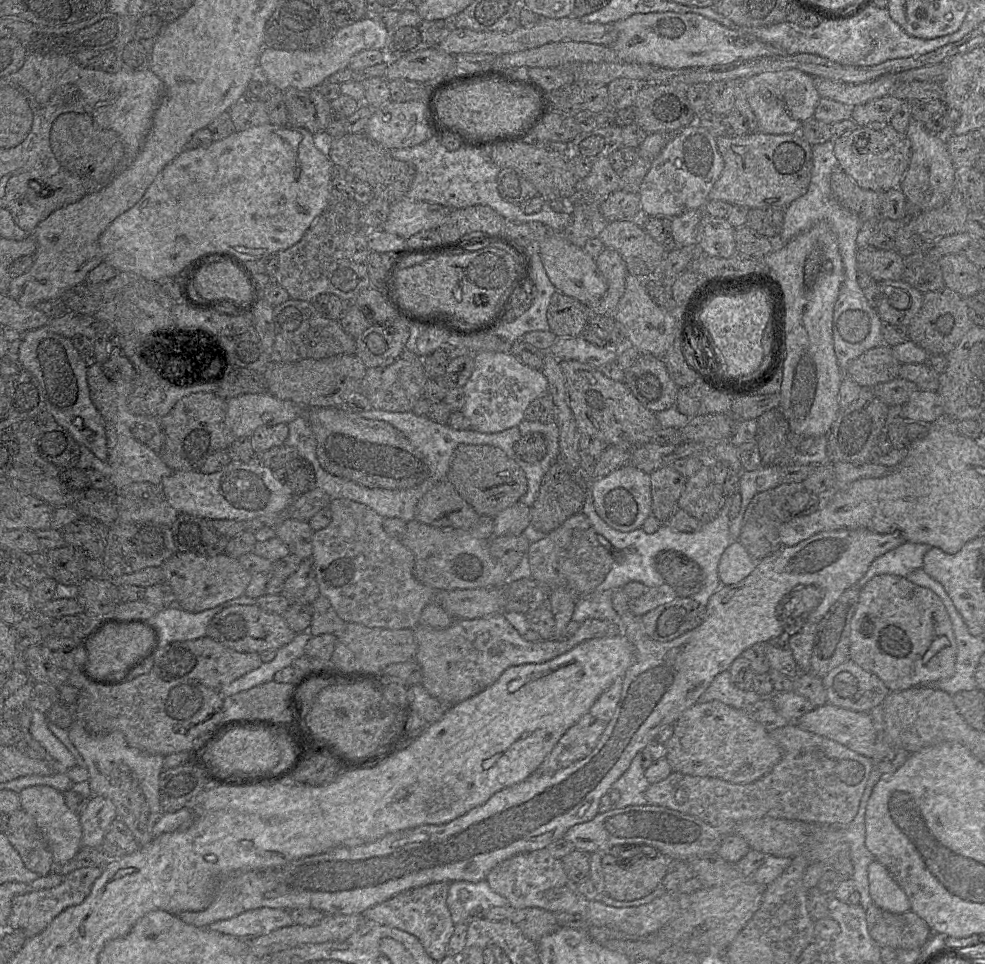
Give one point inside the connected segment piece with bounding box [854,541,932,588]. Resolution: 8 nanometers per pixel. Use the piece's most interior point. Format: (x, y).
(902, 560)

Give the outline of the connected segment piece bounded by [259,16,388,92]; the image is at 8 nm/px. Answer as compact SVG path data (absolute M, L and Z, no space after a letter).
M365 16L353 23L337 28L335 35L324 45L313 50L281 50L264 47L259 57L259 74L280 92L289 88L317 89L332 74L349 66L351 59L363 50L384 50L388 30L377 21L377 17Z

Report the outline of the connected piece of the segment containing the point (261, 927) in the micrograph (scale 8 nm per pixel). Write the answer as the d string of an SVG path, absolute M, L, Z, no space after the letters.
M259 908L246 911L227 920L217 921L206 928L209 928L211 931L249 940L293 924L289 910Z

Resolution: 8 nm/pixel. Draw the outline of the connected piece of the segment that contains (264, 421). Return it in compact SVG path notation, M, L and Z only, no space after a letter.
M269 392L243 394L227 400L226 425L236 438L250 436L260 426L293 421L304 415L303 408Z

